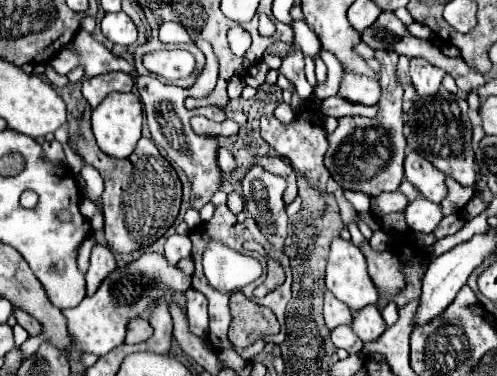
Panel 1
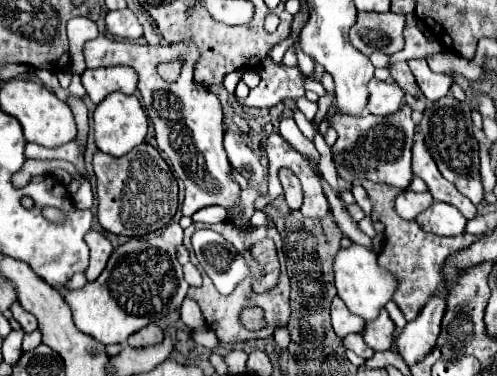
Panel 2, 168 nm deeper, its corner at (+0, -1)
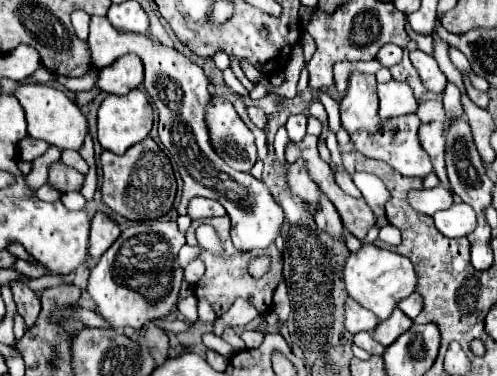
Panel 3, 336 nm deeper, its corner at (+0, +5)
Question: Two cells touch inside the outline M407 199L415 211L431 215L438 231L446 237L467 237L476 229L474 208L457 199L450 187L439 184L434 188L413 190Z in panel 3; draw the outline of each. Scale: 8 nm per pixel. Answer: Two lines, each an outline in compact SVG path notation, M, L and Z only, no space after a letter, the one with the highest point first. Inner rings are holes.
M442 184L434 188L410 191L407 199L415 211L431 216L438 211L449 209L458 200L451 188L444 188Z
M459 199L449 209L432 214L432 219L440 233L454 239L467 237L476 229L477 224L474 208Z

